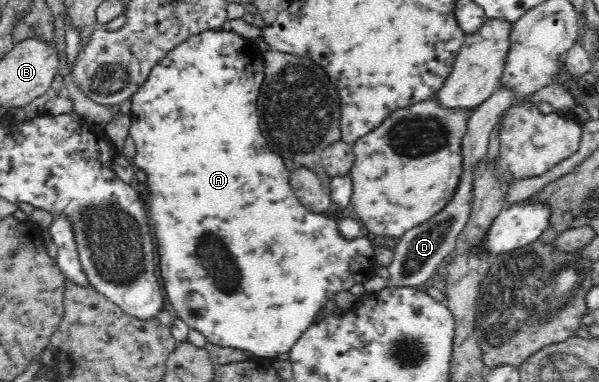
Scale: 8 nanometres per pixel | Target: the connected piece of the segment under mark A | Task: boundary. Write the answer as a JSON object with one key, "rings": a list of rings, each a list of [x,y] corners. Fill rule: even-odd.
{"rings":[[[205,30],[190,36],[185,42],[171,50],[150,71],[146,83],[131,97],[130,135],[135,143],[136,153],[132,163],[142,176],[149,193],[148,205],[153,230],[157,239],[160,255],[159,267],[163,277],[163,287],[167,289],[169,303],[175,309],[177,317],[190,329],[205,335],[208,344],[221,347],[234,347],[253,352],[255,356],[274,359],[277,355],[288,353],[296,339],[315,321],[315,315],[323,305],[331,301],[340,291],[348,290],[355,283],[365,283],[372,277],[375,252],[371,242],[365,238],[344,238],[338,230],[338,221],[330,219],[326,213],[310,212],[295,197],[289,183],[290,171],[284,166],[283,157],[270,150],[265,136],[259,129],[257,99],[263,85],[263,52],[255,40],[247,39],[235,32],[224,30]],[[191,297],[203,301],[203,309],[195,309]]]}

